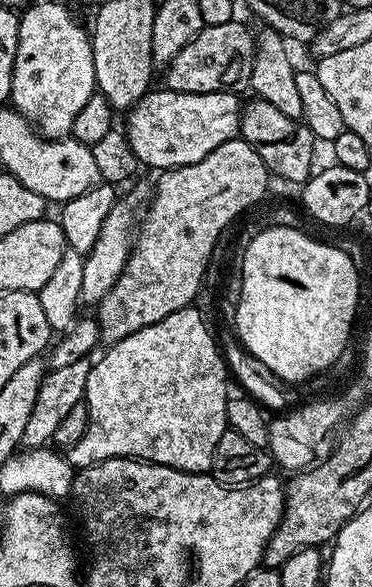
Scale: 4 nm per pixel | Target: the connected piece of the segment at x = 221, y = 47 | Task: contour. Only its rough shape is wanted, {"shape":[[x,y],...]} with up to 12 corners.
{"shape":[[240,19],[206,26],[164,69],[170,92],[244,93],[257,57]]}

